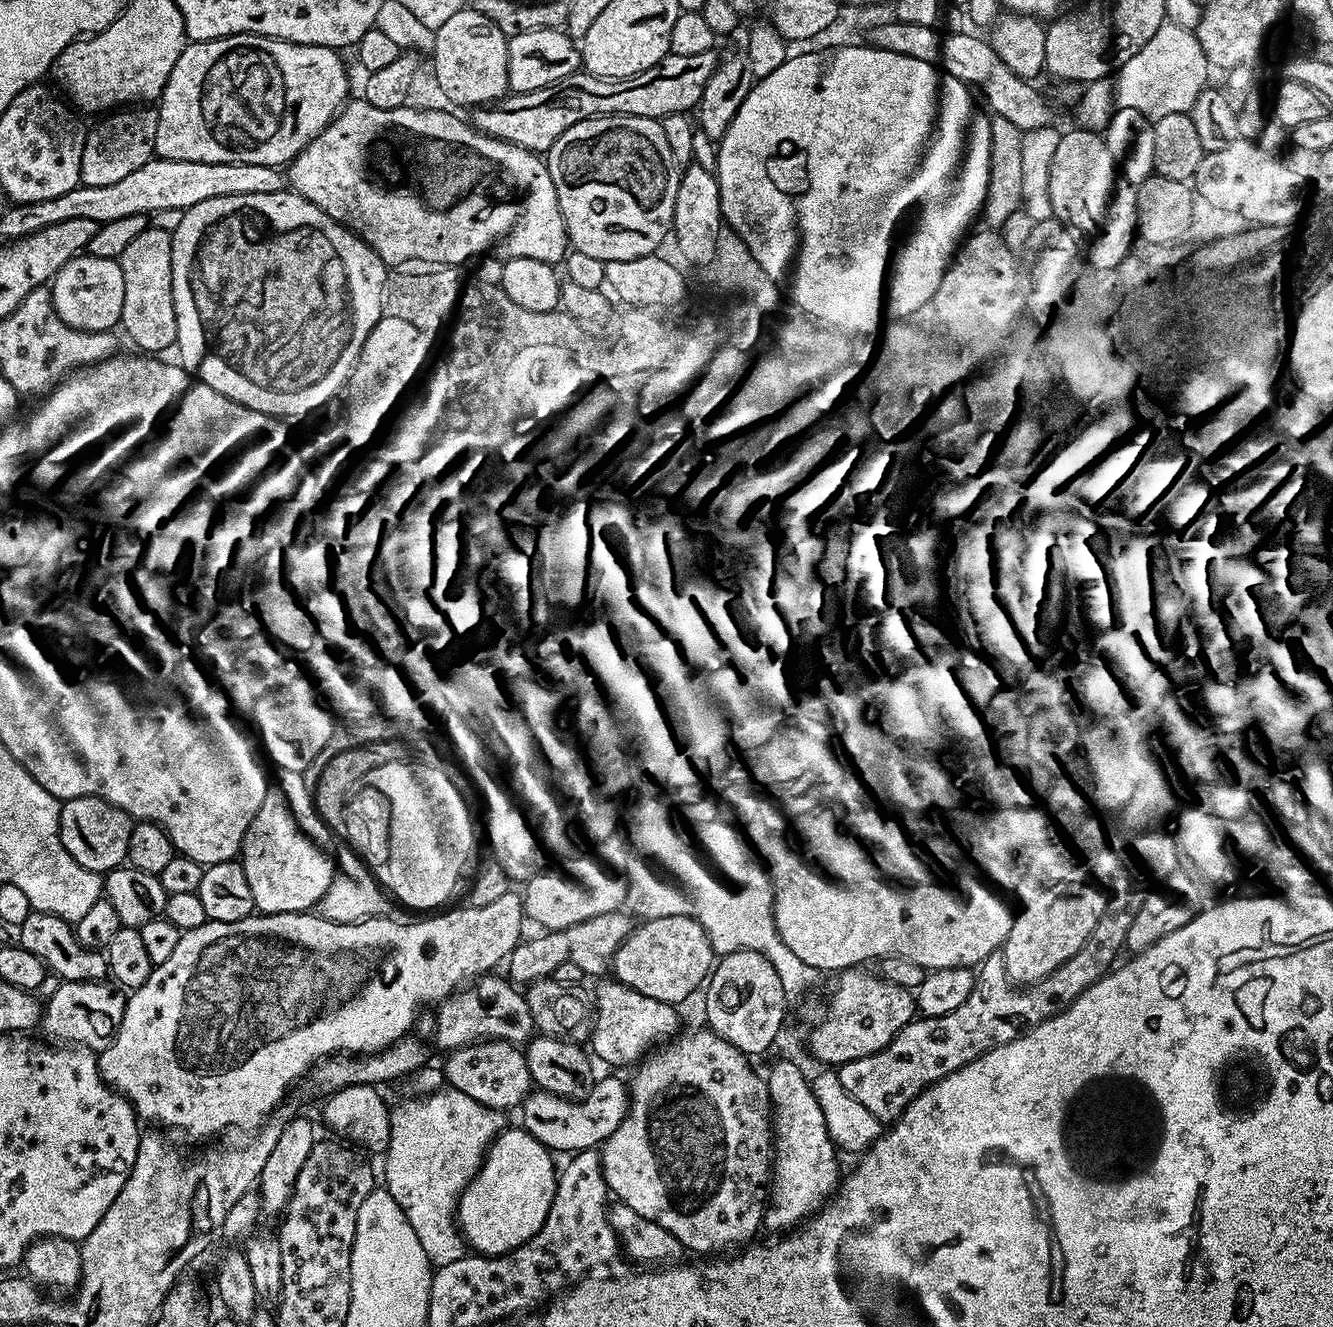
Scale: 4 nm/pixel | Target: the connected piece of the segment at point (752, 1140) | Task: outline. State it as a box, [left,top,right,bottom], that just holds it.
[599,1031,774,1254]

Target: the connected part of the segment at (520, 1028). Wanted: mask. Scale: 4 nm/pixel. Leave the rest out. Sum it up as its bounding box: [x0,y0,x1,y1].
[436,974,534,1050]

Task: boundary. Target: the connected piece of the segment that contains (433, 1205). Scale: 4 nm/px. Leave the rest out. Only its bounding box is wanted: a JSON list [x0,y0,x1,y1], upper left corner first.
[382,1087,506,1266]

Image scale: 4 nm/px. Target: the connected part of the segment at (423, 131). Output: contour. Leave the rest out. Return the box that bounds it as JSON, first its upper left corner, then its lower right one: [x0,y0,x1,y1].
[286,98,570,266]

